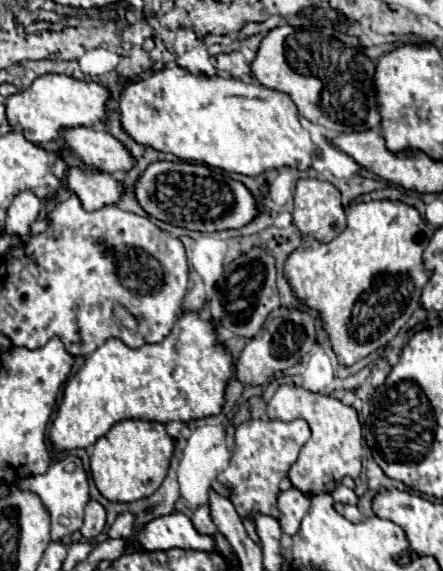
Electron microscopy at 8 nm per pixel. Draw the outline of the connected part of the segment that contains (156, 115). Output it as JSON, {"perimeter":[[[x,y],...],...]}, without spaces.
{"perimeter":[[[166,66],[162,70],[150,72],[140,80],[124,84],[124,90],[118,98],[118,112],[124,132],[138,144],[150,146],[160,152],[170,152],[186,162],[208,164],[226,172],[258,176],[264,170],[282,166],[308,170],[312,156],[318,154],[318,148],[310,140],[308,130],[302,128],[296,104],[288,94],[266,88],[262,84],[242,82],[232,76],[192,74],[180,66]]]}

